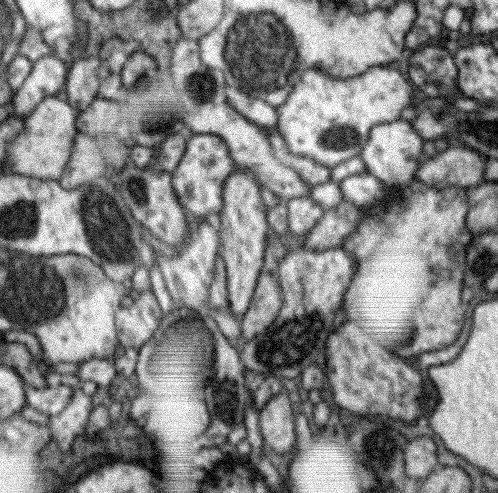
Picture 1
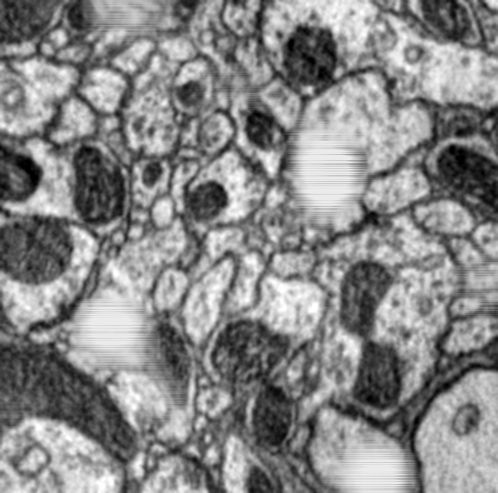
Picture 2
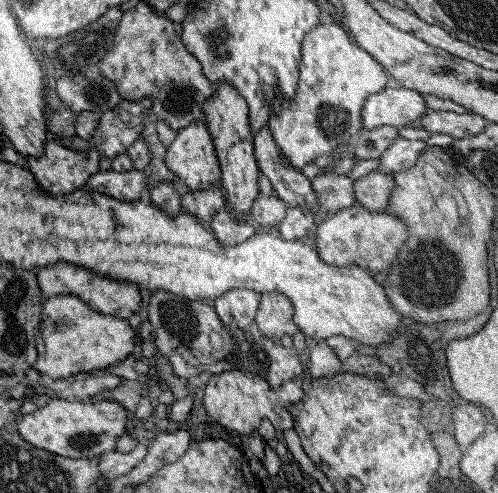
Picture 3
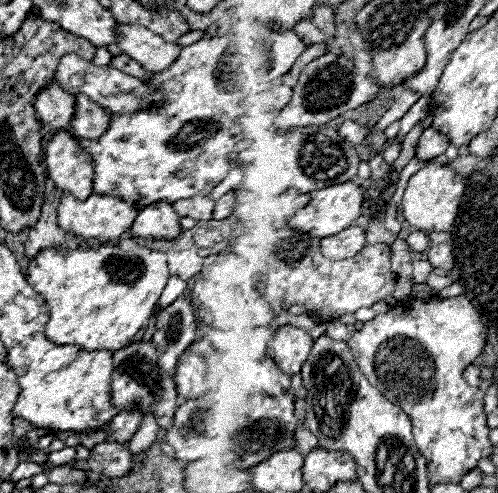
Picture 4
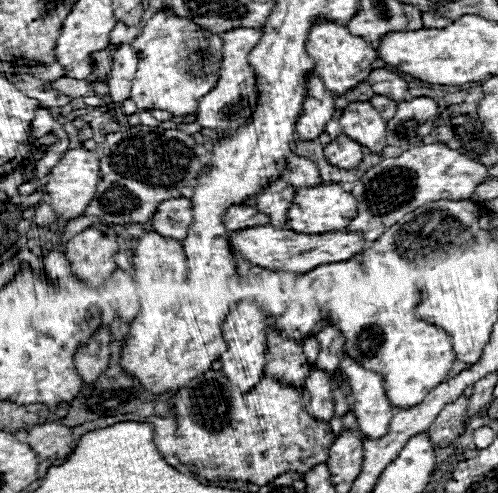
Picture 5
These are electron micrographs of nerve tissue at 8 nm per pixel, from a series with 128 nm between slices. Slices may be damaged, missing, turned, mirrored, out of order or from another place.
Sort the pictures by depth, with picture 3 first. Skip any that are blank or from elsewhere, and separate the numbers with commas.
3, 5, 1, 2, 4

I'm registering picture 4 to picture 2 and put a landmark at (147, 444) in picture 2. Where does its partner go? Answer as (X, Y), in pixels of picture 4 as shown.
(453, 160)

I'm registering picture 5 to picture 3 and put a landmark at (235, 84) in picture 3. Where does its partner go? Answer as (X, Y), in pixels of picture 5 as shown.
(391, 252)

